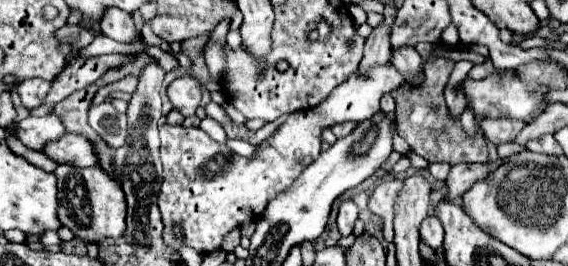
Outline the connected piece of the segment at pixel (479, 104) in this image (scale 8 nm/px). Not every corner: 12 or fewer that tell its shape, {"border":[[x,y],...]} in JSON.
{"border":[[516,72],[464,82],[474,114],[526,120],[544,100]]}

